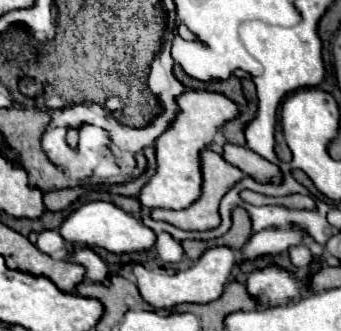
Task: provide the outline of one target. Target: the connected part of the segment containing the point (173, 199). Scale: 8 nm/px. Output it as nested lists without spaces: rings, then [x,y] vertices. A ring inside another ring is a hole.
[[[186,90],[176,100],[178,112],[166,132],[154,142],[156,148],[156,174],[136,196],[146,208],[186,208],[200,196],[200,150],[212,142],[214,132],[238,114],[238,106],[218,92],[206,90]]]

